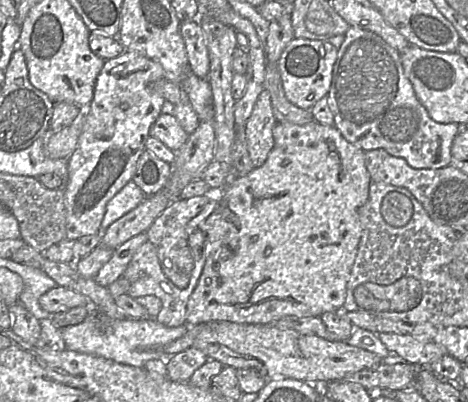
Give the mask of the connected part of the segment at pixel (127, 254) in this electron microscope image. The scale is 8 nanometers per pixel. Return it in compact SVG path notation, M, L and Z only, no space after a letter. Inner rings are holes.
M142 232L117 247L110 260L99 270L94 280L99 285L108 287L123 275L135 252L147 241L146 232Z

